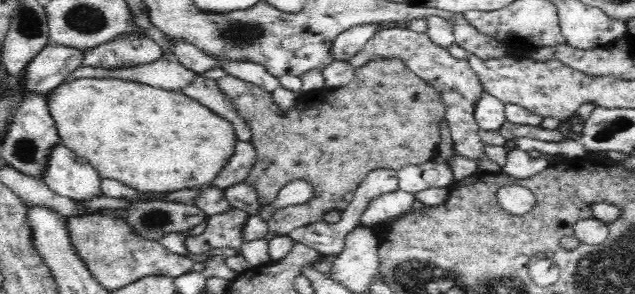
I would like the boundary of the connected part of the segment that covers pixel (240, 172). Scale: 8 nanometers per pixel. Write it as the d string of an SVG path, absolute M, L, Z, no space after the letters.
M238 140L235 143L233 155L227 159L227 165L221 173L217 173L217 181L209 187L224 189L243 182L243 179L249 175L255 159L257 159L257 150L249 141Z

